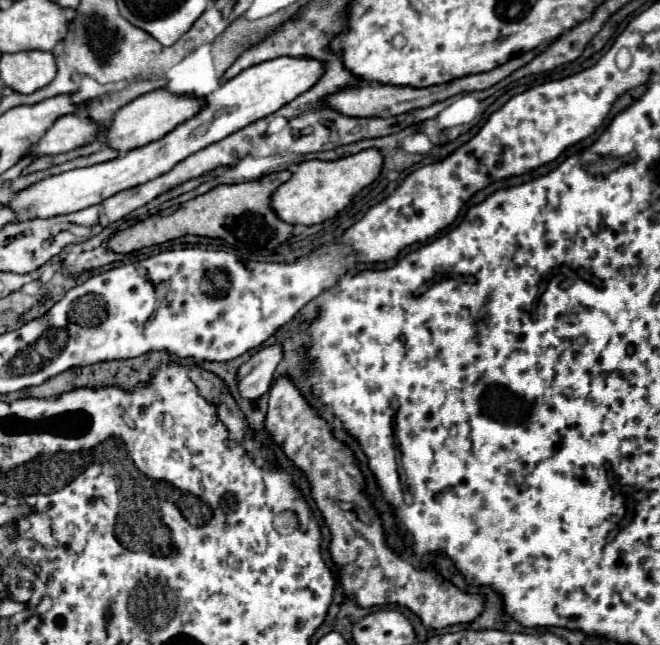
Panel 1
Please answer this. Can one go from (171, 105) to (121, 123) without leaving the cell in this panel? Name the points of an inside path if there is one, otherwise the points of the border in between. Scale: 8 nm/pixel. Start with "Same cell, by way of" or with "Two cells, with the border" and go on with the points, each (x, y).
Same cell, by way of (147, 119)

